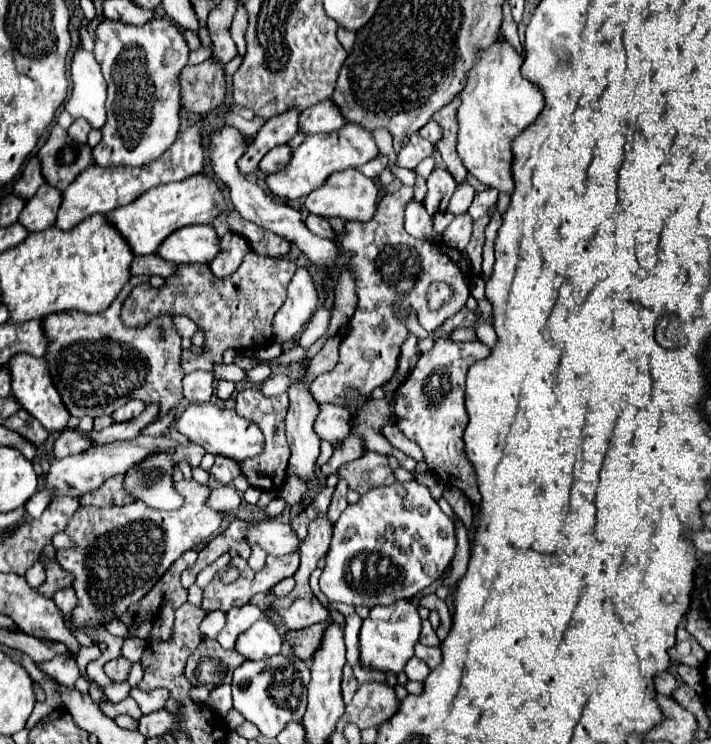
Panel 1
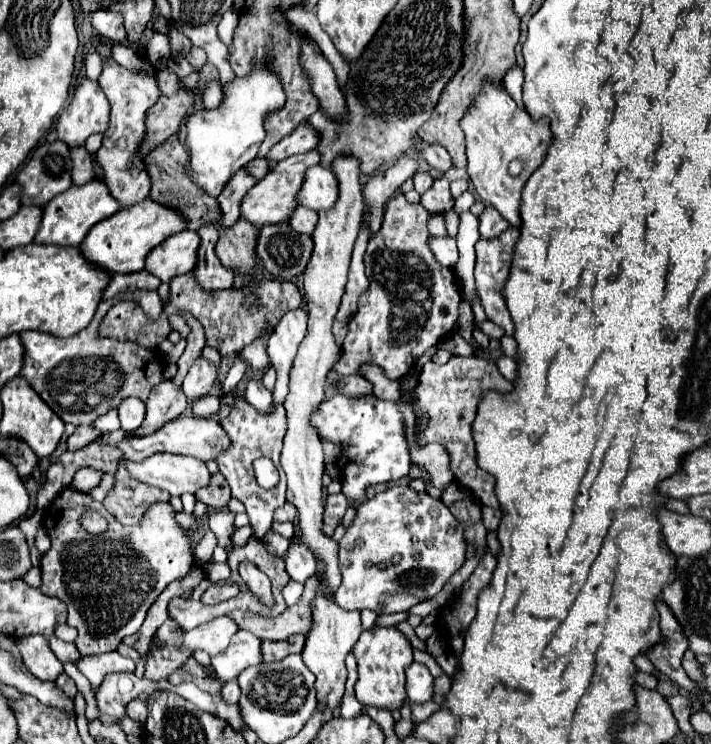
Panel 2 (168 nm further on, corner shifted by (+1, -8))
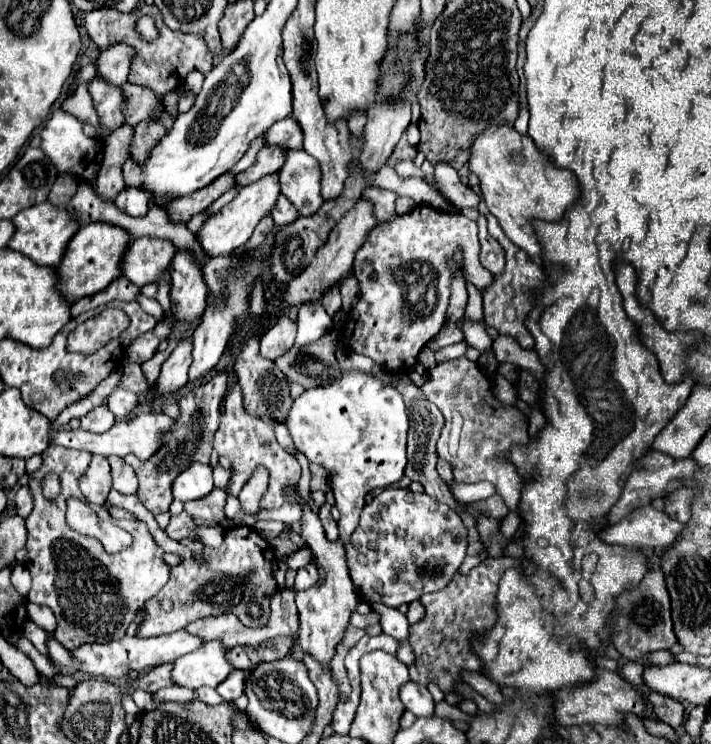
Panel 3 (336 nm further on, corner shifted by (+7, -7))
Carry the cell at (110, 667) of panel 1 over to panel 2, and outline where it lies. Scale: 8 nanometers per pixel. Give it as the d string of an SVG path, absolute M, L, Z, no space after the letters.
M111 673L95 691L99 721L105 725L117 725L127 715L125 707L131 699L137 699L141 693L155 693L167 689L171 689L171 683L167 681L139 679L133 673Z

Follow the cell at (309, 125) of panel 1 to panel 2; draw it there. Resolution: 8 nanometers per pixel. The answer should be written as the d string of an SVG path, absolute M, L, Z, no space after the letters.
M303 123L291 135L283 137L283 141L279 141L275 147L271 147L271 151L267 153L265 159L279 163L287 157L311 151L317 145L317 141L319 141L319 135L315 133L315 129L311 129L311 125L307 125L307 123Z

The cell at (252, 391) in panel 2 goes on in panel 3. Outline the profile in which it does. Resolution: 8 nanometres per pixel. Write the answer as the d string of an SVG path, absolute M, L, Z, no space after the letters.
M275 424L275 436L277 436L277 440L279 440L279 444L289 452L289 454L293 454L295 452L295 448L293 448L293 442L289 440L289 432L287 432L287 428L283 426L283 424Z

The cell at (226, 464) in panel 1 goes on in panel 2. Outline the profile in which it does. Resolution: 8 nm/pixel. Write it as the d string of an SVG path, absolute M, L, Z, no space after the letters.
M221 473L213 475L211 485L205 487L205 489L199 489L195 493L195 499L201 501L201 503L205 503L207 507L213 507L213 509L227 507L229 499L231 499L231 491L227 489L227 479Z

